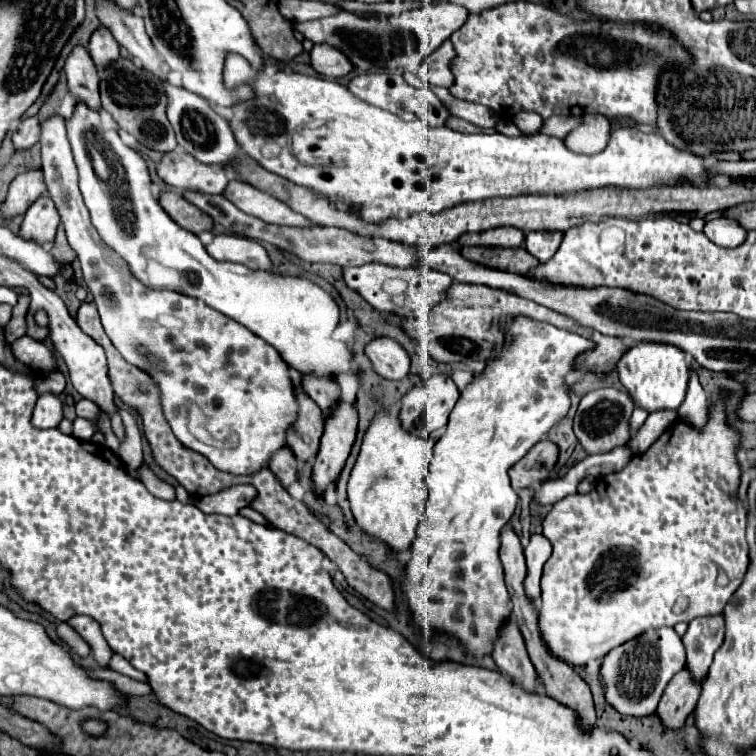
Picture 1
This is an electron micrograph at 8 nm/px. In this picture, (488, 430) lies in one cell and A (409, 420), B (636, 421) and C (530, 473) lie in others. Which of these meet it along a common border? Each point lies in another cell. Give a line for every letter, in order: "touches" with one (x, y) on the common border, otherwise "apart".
A: touches (451, 411)
B: apart
C: touches (518, 461)

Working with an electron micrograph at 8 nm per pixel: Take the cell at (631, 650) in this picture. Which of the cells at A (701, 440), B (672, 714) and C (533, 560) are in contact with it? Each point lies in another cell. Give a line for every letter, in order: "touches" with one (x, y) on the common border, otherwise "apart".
A: touches (636, 636)
B: touches (665, 687)
C: apart

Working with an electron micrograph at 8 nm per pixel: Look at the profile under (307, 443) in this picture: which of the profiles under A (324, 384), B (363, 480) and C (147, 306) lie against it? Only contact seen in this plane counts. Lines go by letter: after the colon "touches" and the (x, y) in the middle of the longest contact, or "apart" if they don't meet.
A: touches (314, 403)
B: apart
C: touches (296, 418)

